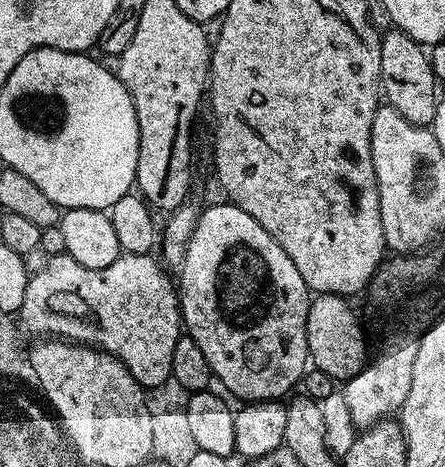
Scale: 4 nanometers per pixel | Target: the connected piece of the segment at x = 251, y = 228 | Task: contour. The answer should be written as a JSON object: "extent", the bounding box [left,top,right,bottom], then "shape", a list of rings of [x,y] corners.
{"extent":[180,203,312,403],"shape":[[[229,203],[221,204],[210,205],[207,209],[205,206],[199,212],[196,231],[192,231],[192,239],[186,248],[184,263],[180,270],[180,276],[182,276],[182,281],[180,277],[182,323],[185,332],[196,343],[196,347],[200,347],[200,351],[204,351],[204,359],[208,359],[208,367],[211,374],[216,378],[217,384],[219,381],[232,396],[239,397],[239,402],[242,403],[277,401],[285,398],[285,393],[294,384],[297,386],[303,380],[303,374],[308,369],[310,348],[308,347],[306,324],[308,323],[308,311],[310,310],[312,291],[304,283],[300,271],[296,271],[296,263],[292,263],[292,259],[288,259],[284,247],[280,247],[280,243],[276,243],[276,239],[272,239],[272,235],[268,235],[268,231],[264,231],[264,227],[260,227],[260,223],[256,223],[256,219],[252,219],[252,215],[248,215],[248,211],[244,211],[240,207]]]}

